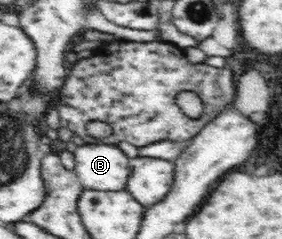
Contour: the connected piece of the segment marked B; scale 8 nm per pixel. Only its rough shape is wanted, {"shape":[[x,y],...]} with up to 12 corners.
{"shape":[[117,145],[73,151],[83,188],[126,188],[131,166]]}

